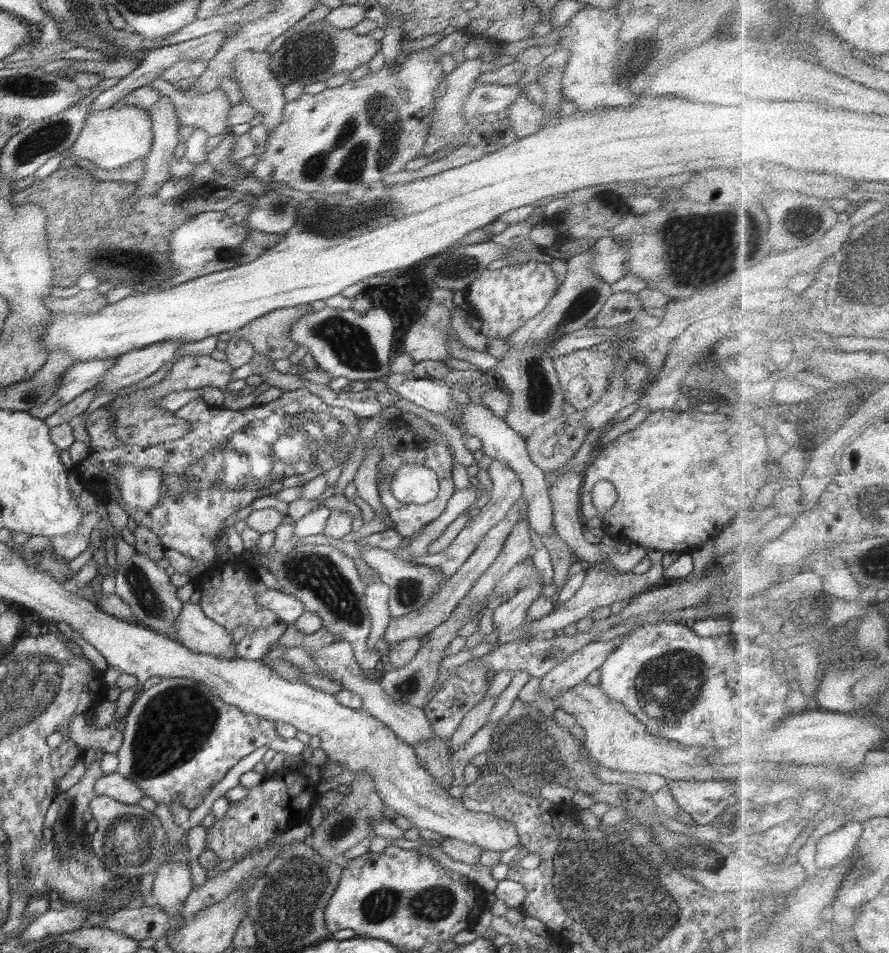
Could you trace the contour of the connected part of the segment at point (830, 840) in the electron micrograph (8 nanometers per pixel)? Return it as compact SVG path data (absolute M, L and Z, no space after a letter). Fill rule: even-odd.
M865 822L846 823L833 834L828 834L822 846L818 846L816 865L820 868L834 868L842 864L854 850L857 850L858 842L865 832Z

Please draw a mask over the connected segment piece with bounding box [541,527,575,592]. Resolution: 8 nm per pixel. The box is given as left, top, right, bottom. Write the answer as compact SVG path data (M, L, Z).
M553 527L552 533L542 537L541 541L549 552L554 571L554 583L557 585L557 592L559 592L565 585L568 570L575 559L572 548L562 540Z

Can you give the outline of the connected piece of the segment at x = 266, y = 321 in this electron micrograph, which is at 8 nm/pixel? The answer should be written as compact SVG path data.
M312 305L274 309L234 332L234 338L250 342L256 353L272 361L288 359L299 348L291 340L292 326L312 312Z

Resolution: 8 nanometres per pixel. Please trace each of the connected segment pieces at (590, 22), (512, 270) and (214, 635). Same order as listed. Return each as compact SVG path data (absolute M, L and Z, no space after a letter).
M587 6L568 20L558 39L559 46L570 51L561 80L563 99L576 102L577 108L584 112L614 106L632 108L638 104L638 96L624 86L622 80L626 79L621 78L624 68L617 60L620 44L616 37L622 22L618 17L617 12Z
M529 261L521 266L504 266L500 270L484 270L466 292L474 318L483 321L482 334L505 340L512 332L540 314L556 294L556 276L549 264Z
M185 600L180 616L174 619L174 628L176 640L192 651L224 659L236 658L236 644L231 640L231 632L211 621L199 603Z

